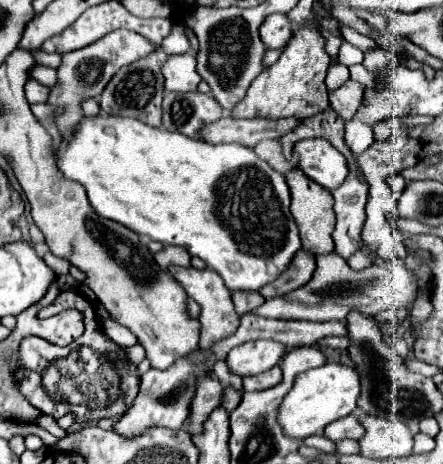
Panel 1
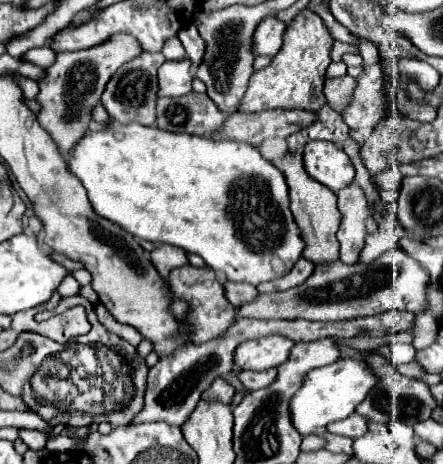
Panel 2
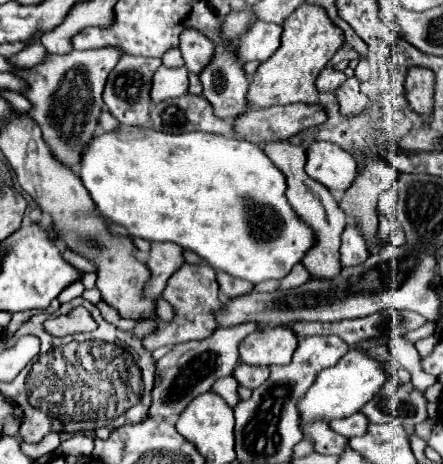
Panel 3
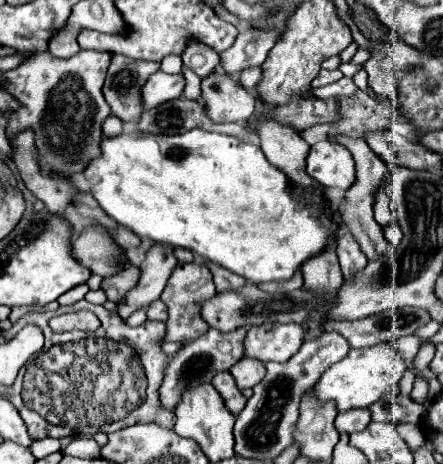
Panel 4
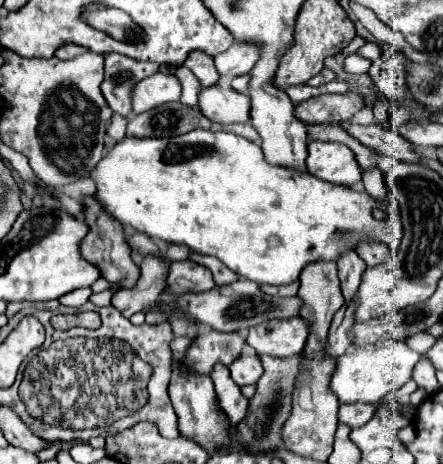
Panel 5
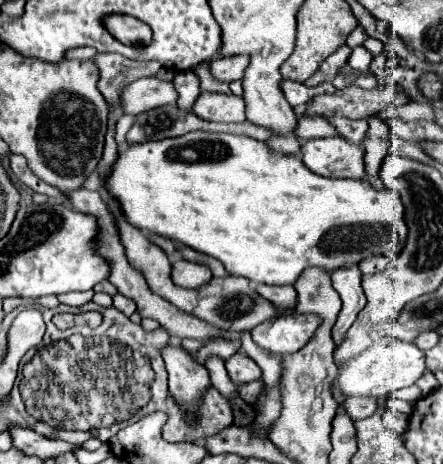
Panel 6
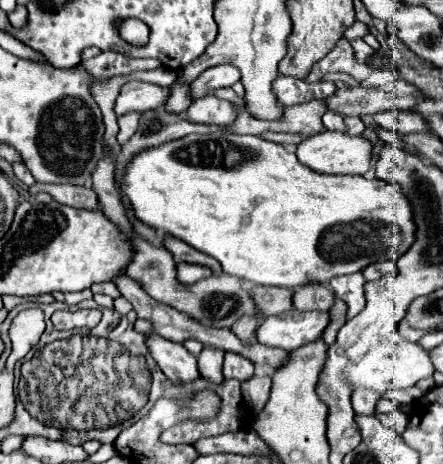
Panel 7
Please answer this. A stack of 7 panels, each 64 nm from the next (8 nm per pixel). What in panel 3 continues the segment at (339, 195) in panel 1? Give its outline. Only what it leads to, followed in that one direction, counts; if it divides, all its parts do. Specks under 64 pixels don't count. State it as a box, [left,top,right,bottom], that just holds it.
[340,224,370,268]

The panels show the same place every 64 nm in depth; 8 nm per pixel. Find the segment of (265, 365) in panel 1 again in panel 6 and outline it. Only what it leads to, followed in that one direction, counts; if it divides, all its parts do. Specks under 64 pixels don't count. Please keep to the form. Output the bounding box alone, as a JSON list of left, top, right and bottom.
[252,314,322,356]

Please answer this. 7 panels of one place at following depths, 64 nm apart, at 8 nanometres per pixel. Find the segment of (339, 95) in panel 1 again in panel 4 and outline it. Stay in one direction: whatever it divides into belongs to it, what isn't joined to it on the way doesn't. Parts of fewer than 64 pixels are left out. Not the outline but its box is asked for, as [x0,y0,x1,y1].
[312,70,342,88]

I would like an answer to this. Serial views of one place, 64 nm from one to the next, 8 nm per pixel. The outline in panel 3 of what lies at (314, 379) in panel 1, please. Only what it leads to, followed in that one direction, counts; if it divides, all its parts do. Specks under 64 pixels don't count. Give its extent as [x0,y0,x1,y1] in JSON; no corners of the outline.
[298,350,390,422]

